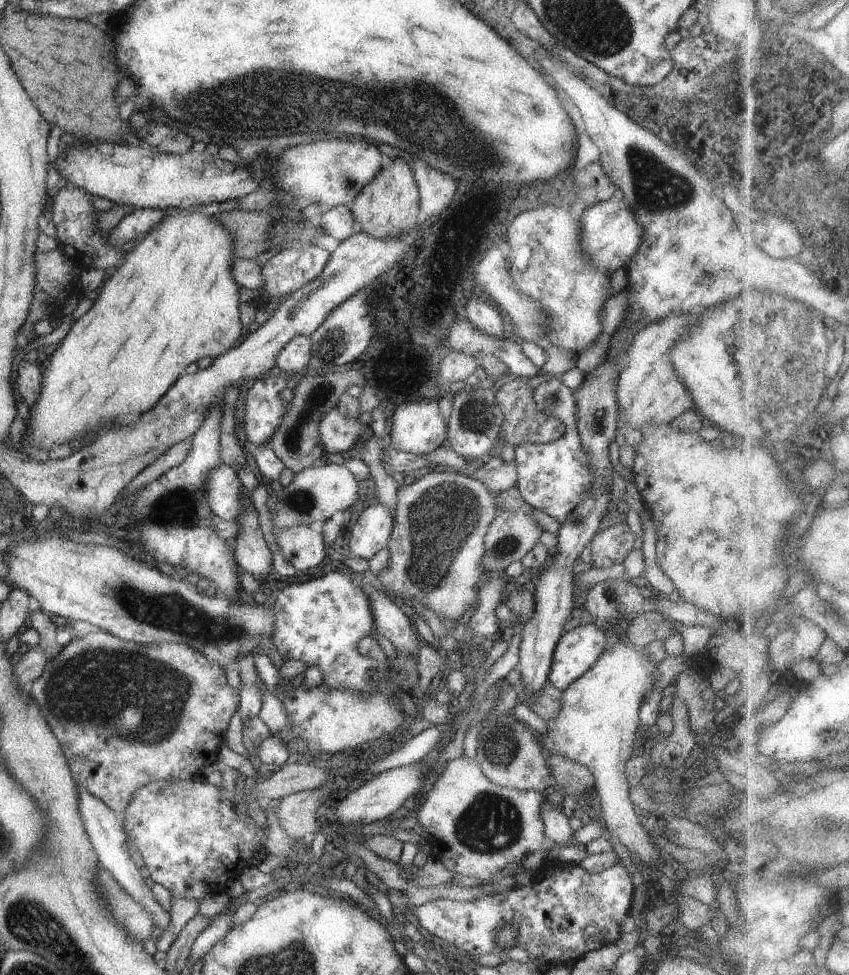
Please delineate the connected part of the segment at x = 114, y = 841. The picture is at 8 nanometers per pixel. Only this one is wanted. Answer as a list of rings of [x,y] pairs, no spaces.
[[[83,789],[78,794],[78,810],[80,810],[82,822],[84,822],[86,834],[88,834],[93,849],[97,852],[99,866],[106,868],[114,876],[114,880],[126,890],[126,894],[130,894],[138,904],[144,906],[144,910],[150,914],[152,922],[156,924],[159,931],[164,930],[170,924],[170,913],[166,912],[162,908],[162,904],[154,898],[150,881],[144,875],[144,872],[140,872],[138,866],[132,861],[130,846],[128,846],[126,833],[122,826],[122,818],[110,806],[106,806],[104,801],[100,800],[98,796],[94,796],[92,792]]]

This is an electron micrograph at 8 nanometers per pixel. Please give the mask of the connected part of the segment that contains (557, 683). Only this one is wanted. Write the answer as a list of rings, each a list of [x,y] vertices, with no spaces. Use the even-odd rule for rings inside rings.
[[[595,625],[569,627],[569,632],[561,638],[553,653],[552,665],[549,671],[549,682],[560,691],[573,684],[583,676],[598,661],[605,652],[606,638]]]

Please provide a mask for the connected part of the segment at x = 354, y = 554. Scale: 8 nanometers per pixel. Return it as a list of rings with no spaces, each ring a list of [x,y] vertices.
[[[382,504],[370,506],[360,513],[343,541],[348,559],[364,558],[370,560],[380,549],[390,542],[394,515]]]

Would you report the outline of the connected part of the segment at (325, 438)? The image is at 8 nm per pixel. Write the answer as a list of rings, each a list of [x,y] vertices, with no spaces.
[[[338,407],[320,418],[318,434],[324,453],[338,454],[355,447],[363,434],[363,428],[357,420],[344,418]]]

